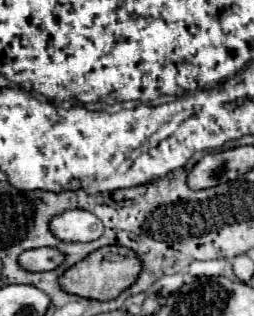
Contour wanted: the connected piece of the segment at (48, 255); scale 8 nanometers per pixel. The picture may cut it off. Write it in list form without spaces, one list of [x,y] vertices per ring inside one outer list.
[[[36,248],[36,250],[26,250],[20,254],[18,264],[28,270],[28,272],[44,272],[44,270],[54,270],[60,266],[64,256],[54,250],[54,248]]]

